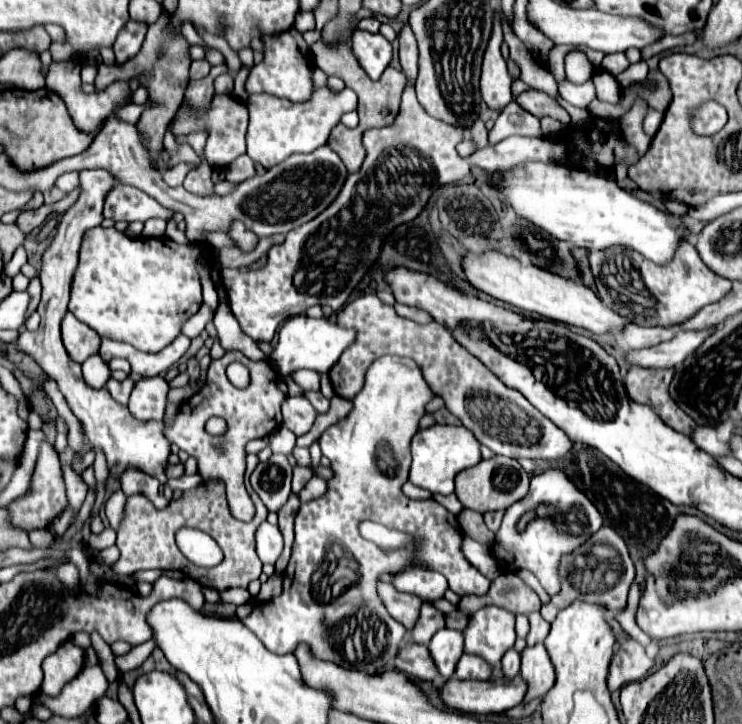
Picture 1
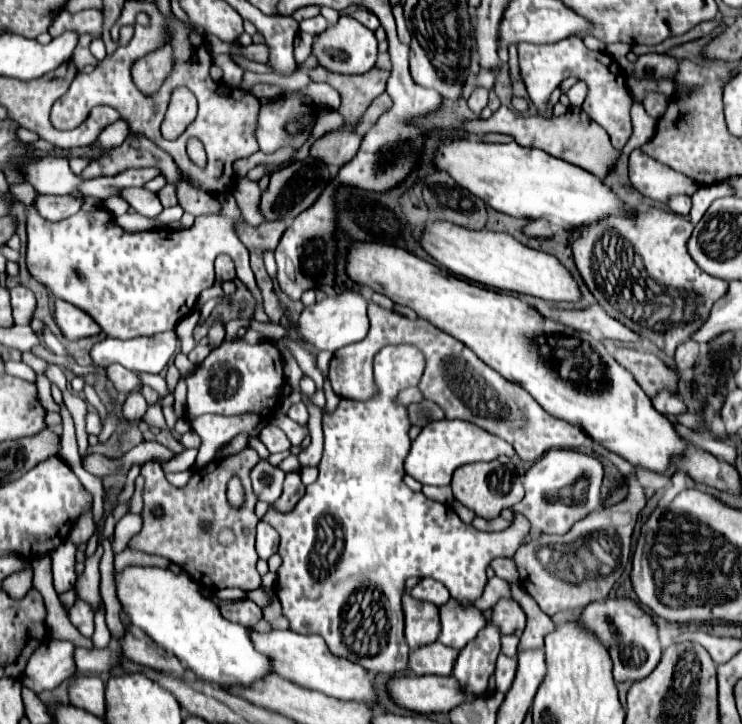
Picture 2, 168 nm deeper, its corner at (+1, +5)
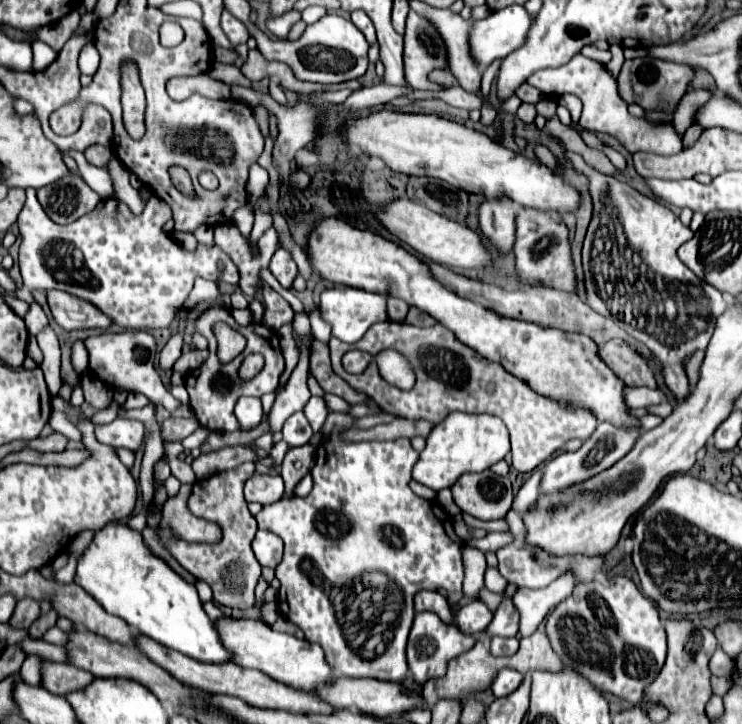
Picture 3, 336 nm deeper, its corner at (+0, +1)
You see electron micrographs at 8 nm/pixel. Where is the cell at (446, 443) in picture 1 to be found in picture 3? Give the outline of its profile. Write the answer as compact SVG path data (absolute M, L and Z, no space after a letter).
M449 413L437 423L429 437L427 447L421 451L419 461L413 467L413 479L433 491L455 485L463 473L485 471L509 453L509 433L503 421L493 415L471 415L471 413Z

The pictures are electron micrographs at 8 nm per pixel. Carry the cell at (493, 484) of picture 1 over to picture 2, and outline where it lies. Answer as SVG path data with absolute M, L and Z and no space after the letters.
M498 459L488 461L488 463L468 463L468 465L458 467L452 477L452 491L454 491L454 497L462 505L466 505L478 517L484 517L484 519L498 517L502 509L512 507L524 497L522 479L516 471L516 465L512 461L508 465L502 465Z

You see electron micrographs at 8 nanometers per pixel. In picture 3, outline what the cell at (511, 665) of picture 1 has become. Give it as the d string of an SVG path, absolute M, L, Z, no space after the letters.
M503 669L503 671L497 675L497 679L493 681L491 689L493 689L495 697L507 697L507 695L511 695L511 693L521 685L523 679L525 679L523 673L513 671L513 669Z

